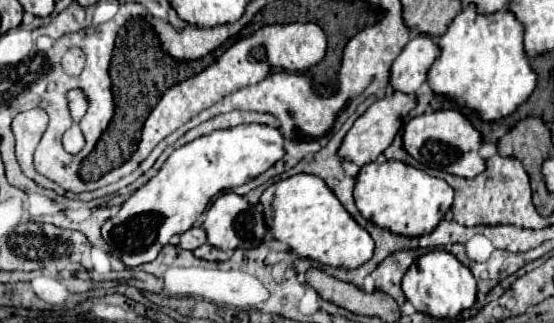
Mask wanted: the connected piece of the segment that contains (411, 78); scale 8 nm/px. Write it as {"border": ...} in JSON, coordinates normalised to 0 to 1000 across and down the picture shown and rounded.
{"border":[[[776,105],[747,111],[711,186],[704,211],[704,260],[711,279],[747,291],[773,241],[773,217],[794,167],[791,118]]]}

